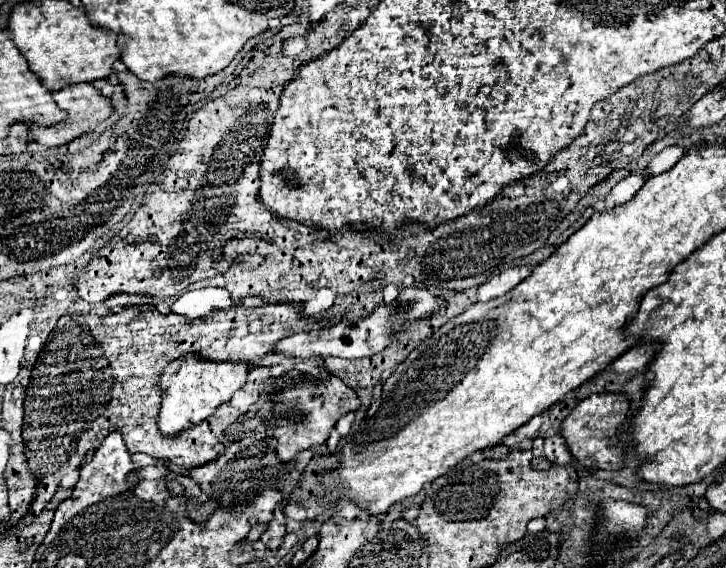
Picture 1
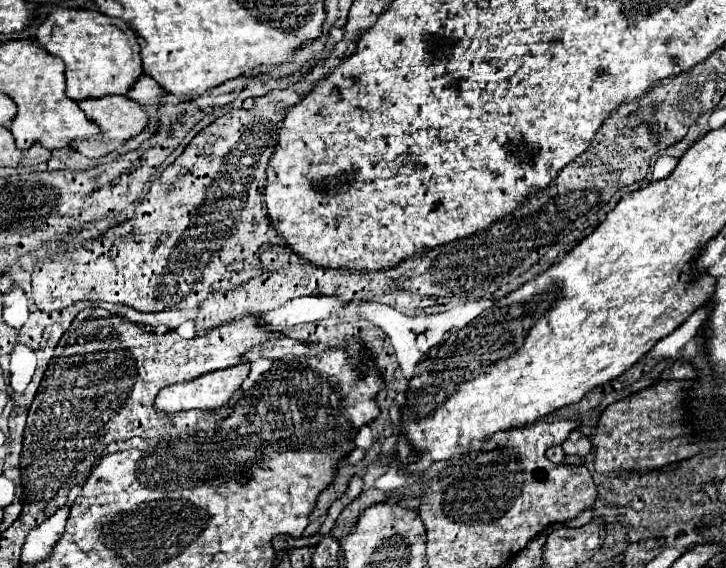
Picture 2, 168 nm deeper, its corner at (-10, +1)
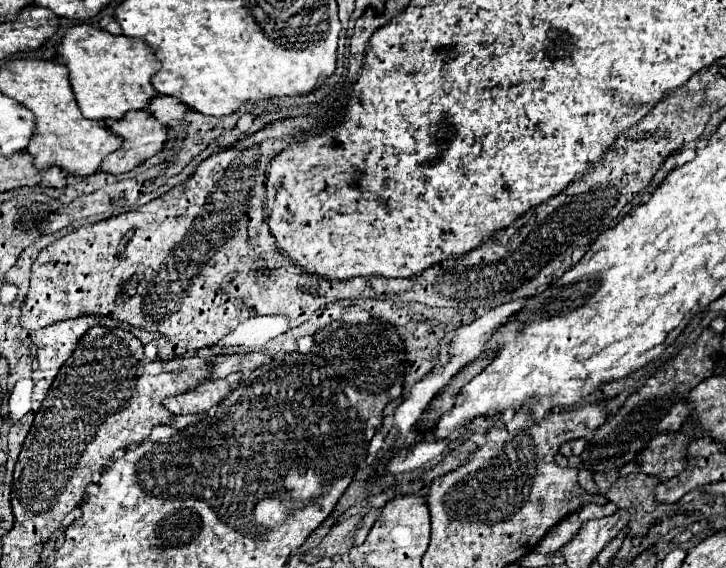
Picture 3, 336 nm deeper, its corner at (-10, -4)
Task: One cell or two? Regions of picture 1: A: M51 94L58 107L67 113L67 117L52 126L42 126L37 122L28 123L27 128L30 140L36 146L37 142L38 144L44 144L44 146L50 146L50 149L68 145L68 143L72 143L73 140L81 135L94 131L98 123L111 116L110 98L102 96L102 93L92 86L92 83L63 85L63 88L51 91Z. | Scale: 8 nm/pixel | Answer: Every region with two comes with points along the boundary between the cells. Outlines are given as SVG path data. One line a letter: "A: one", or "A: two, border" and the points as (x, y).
A: one

